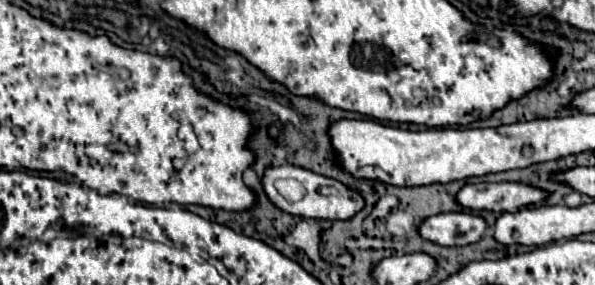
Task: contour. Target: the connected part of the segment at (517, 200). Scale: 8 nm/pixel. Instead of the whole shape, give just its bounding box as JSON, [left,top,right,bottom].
[457,183,549,211]

